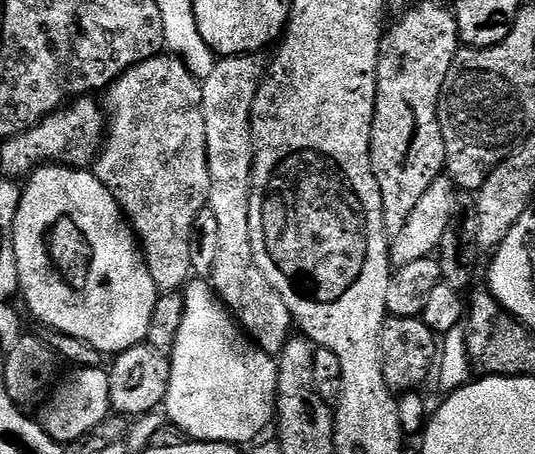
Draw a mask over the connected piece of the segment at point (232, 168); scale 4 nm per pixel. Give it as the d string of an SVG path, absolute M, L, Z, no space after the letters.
M244 55L242 57L224 57L216 60L212 73L207 77L202 78L201 84L203 86L203 114L205 115L205 139L207 140L207 158L209 159L209 183L211 184L211 190L209 191L209 208L213 211L213 216L217 218L218 228L218 241L217 247L217 263L213 267L213 271L210 275L210 282L216 293L219 294L219 300L227 306L232 317L241 326L244 333L263 349L267 354L271 356L278 356L283 352L286 347L289 338L293 333L293 318L289 307L285 307L285 299L281 299L281 295L277 295L277 291L271 284L265 279L265 275L261 275L261 267L257 267L255 262L255 256L253 255L253 243L251 242L251 236L249 235L249 203L251 202L251 169L255 166L255 148L251 142L251 108L253 107L253 99L257 95L259 90L259 83L263 79L265 72L264 62L259 62L260 58L255 55Z

